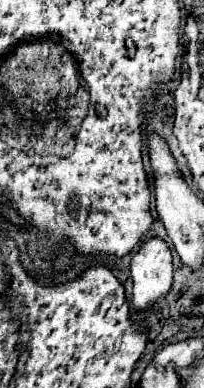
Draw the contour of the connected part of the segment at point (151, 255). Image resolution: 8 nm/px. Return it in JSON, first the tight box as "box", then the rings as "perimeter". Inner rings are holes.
{"box":[130,237,172,309],"perimeter":[[[152,237],[130,261],[134,281],[134,307],[146,309],[162,299],[172,287],[172,253],[164,239]]]}

